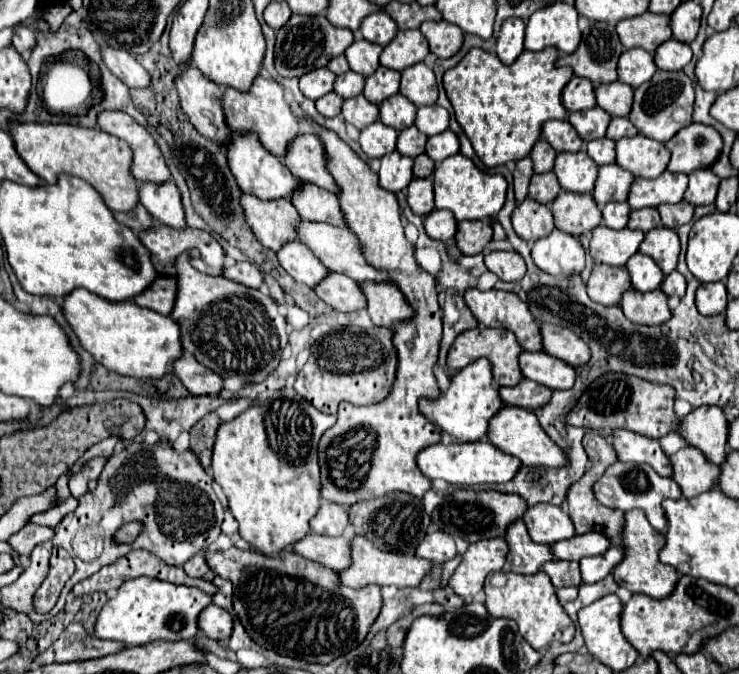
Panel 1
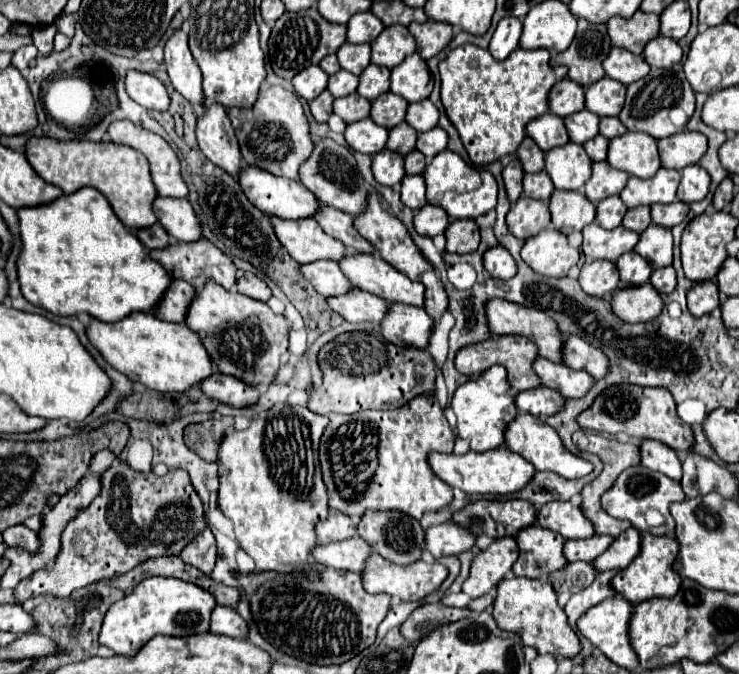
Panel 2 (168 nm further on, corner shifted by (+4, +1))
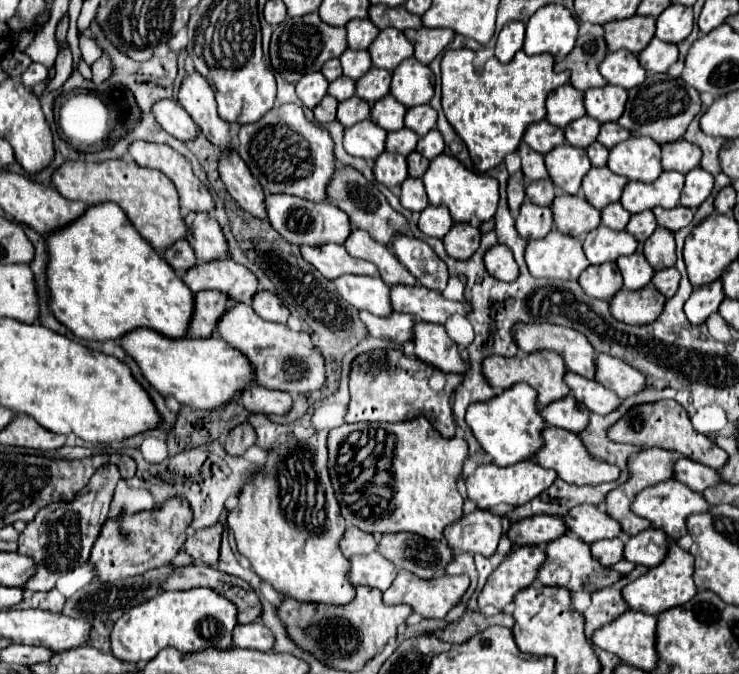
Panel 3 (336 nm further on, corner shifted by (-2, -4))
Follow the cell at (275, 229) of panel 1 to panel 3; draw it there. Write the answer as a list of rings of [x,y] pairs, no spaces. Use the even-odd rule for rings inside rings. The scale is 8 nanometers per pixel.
[[[324,244],[322,248],[300,248],[302,256],[328,280],[336,280],[344,274],[362,274],[362,276],[376,276],[378,268],[372,262],[352,258],[344,246]]]

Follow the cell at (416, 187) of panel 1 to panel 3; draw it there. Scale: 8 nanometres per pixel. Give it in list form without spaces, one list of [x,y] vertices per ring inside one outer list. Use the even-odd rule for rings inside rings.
[[[406,178],[400,188],[400,204],[410,212],[422,212],[428,206],[426,190],[420,178]]]

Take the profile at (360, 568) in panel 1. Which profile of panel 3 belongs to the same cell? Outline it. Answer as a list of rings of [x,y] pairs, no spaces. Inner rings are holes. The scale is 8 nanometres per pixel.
[[[398,572],[394,584],[384,592],[386,604],[408,604],[414,612],[418,612],[424,618],[436,618],[442,620],[464,596],[464,592],[470,586],[468,576],[438,576],[434,580],[422,580],[414,576],[412,572]]]

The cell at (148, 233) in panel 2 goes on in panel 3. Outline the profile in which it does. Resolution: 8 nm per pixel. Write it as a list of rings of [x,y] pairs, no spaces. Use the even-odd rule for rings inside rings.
[[[180,240],[178,244],[174,244],[174,248],[170,248],[170,252],[162,256],[176,272],[188,272],[190,268],[196,266],[196,254],[188,240]]]

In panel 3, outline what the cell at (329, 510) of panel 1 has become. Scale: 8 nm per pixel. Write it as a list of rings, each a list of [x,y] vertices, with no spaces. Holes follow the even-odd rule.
[[[348,526],[340,548],[342,548],[342,554],[346,558],[352,558],[356,554],[370,554],[370,552],[374,552],[378,548],[378,542],[376,542],[376,538],[372,534],[362,532],[362,530],[354,528],[354,526]]]

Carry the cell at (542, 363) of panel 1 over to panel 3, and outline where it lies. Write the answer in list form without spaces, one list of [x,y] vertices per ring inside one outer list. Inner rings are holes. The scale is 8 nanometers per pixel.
[[[568,372],[566,374],[566,384],[570,386],[572,390],[572,396],[582,402],[590,412],[596,412],[596,414],[610,414],[614,412],[618,406],[620,406],[620,398],[606,390],[602,384],[598,384],[596,380],[588,380],[588,378],[582,378],[574,372]]]

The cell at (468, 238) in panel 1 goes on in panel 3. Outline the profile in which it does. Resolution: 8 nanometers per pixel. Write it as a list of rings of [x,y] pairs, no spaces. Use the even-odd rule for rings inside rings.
[[[454,224],[444,240],[448,256],[468,260],[480,246],[480,230],[470,224]]]

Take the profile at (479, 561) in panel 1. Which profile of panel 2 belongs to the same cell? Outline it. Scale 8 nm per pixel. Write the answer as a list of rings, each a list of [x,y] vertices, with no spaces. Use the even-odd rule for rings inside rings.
[[[514,537],[494,539],[488,549],[480,551],[472,559],[470,575],[464,581],[462,591],[472,599],[488,593],[490,589],[496,587],[500,579],[504,579],[510,573],[512,563],[516,559],[518,559],[518,547]]]

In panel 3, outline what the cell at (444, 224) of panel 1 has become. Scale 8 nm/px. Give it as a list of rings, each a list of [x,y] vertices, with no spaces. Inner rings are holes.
[[[426,206],[426,208],[420,212],[418,228],[420,228],[426,236],[442,238],[442,236],[446,236],[446,232],[452,228],[450,212],[446,212],[446,208]]]

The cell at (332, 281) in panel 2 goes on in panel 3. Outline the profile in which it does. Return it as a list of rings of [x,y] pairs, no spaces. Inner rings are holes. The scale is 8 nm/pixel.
[[[342,276],[334,280],[340,296],[358,310],[372,312],[376,316],[390,316],[390,286],[380,276]]]

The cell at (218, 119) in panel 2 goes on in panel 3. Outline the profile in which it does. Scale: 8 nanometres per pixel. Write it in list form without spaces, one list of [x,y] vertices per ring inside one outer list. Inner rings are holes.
[[[236,150],[230,152],[230,156],[220,156],[218,172],[226,184],[226,190],[238,202],[238,206],[254,218],[266,220],[266,194],[246,168],[244,160],[236,154]]]

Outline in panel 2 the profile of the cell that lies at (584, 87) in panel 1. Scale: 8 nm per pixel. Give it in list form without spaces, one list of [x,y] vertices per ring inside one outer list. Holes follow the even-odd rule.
[[[568,77],[556,83],[556,89],[550,91],[550,111],[554,115],[568,117],[582,109],[584,109],[584,87]]]

